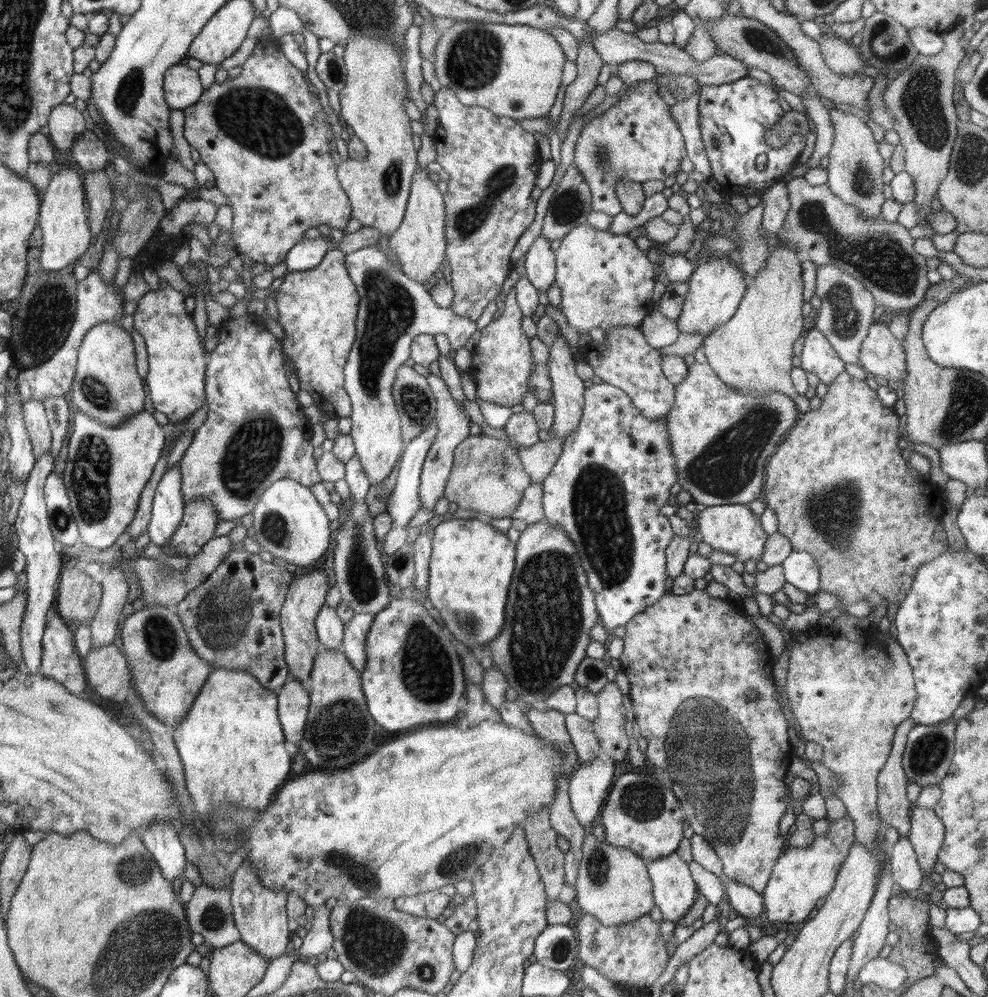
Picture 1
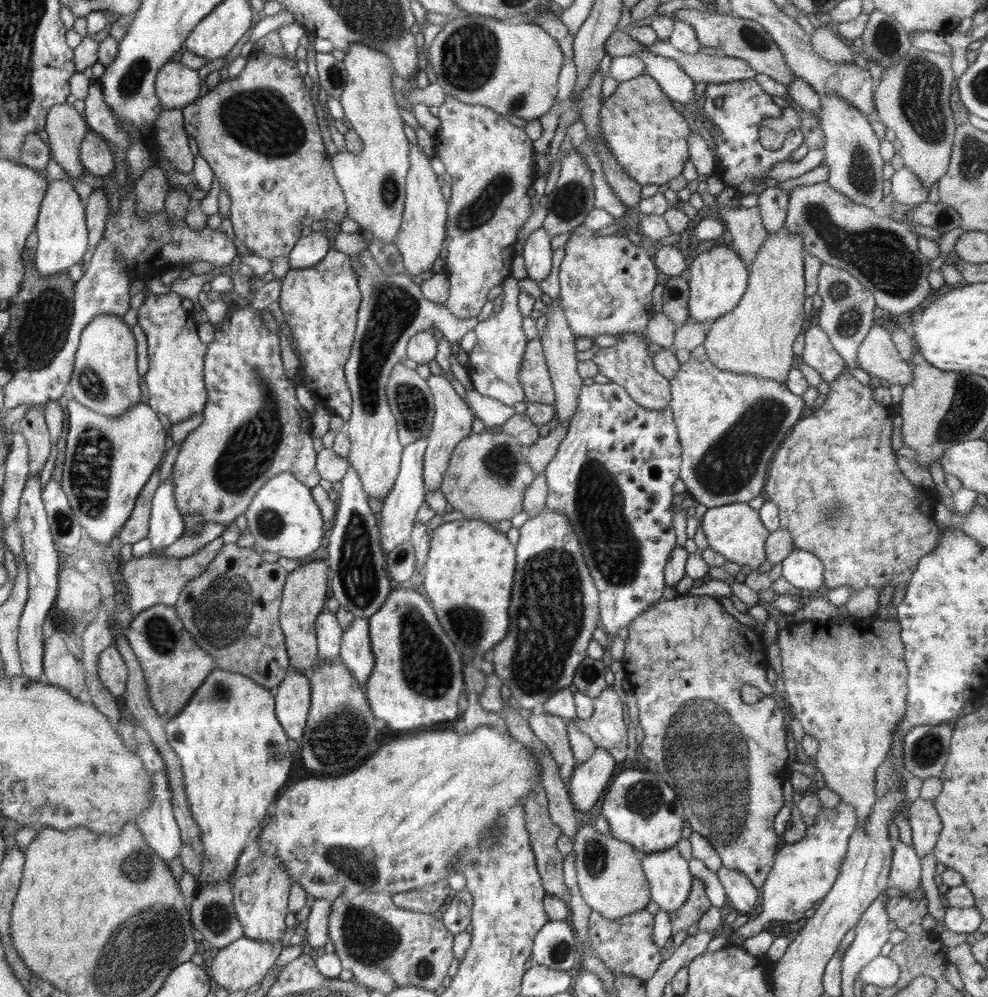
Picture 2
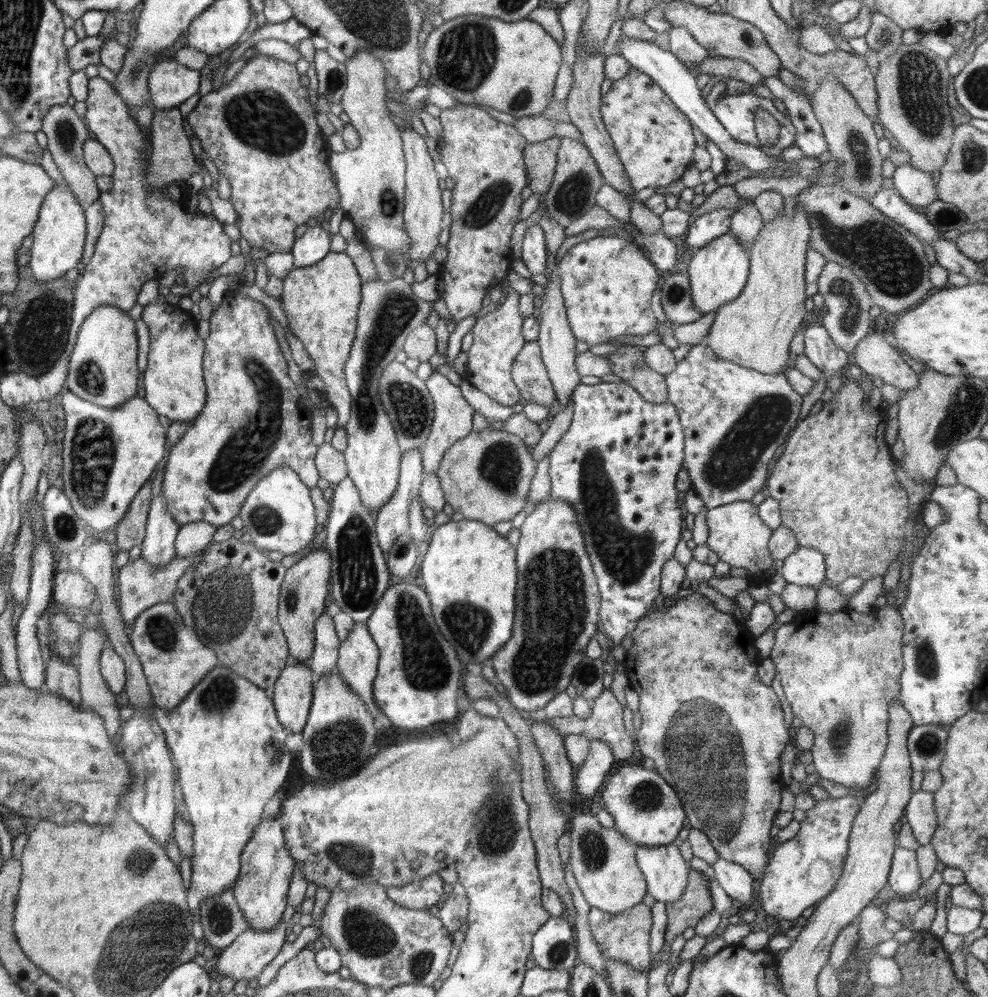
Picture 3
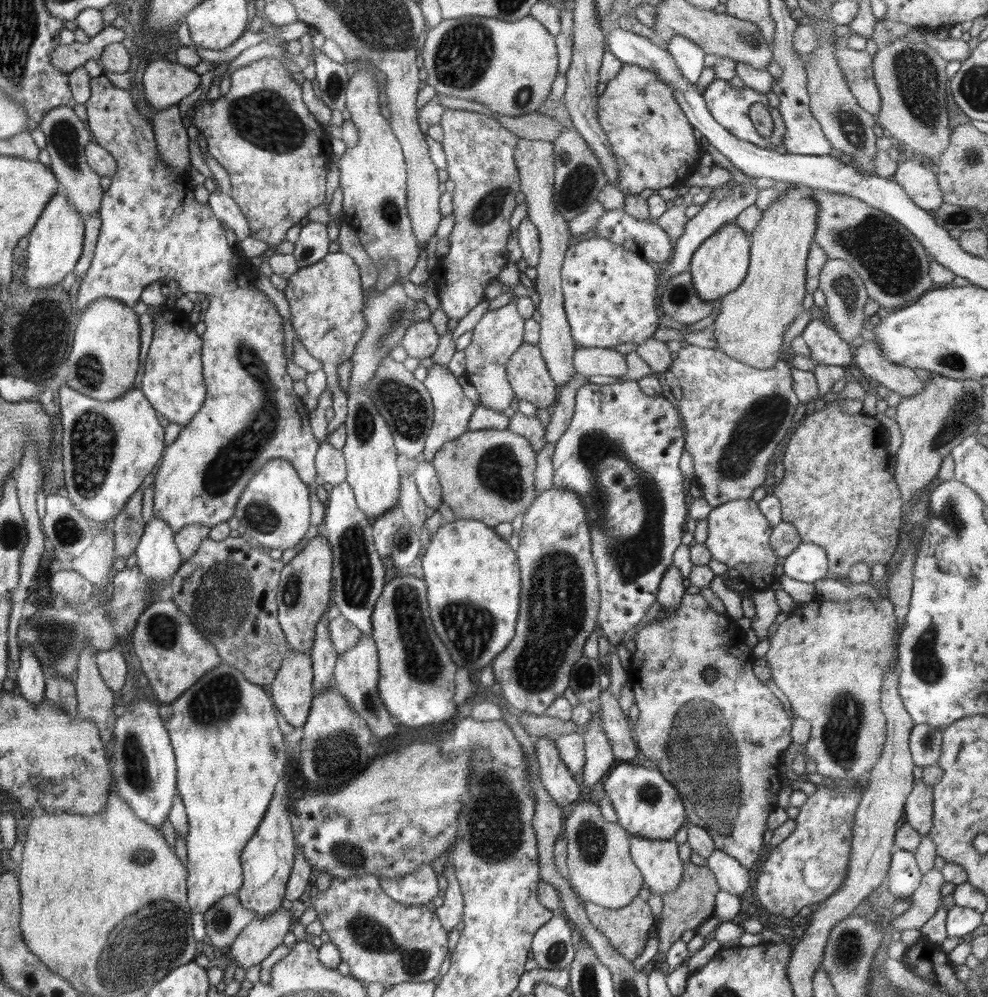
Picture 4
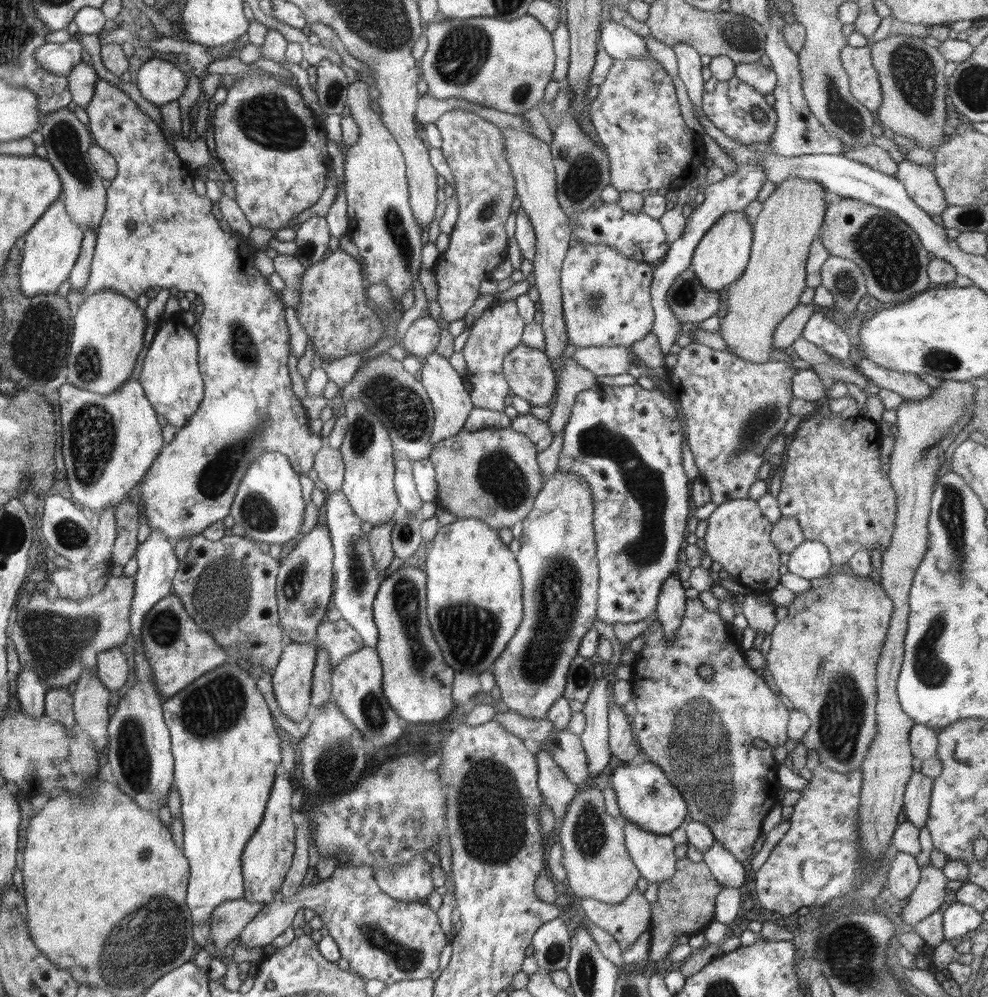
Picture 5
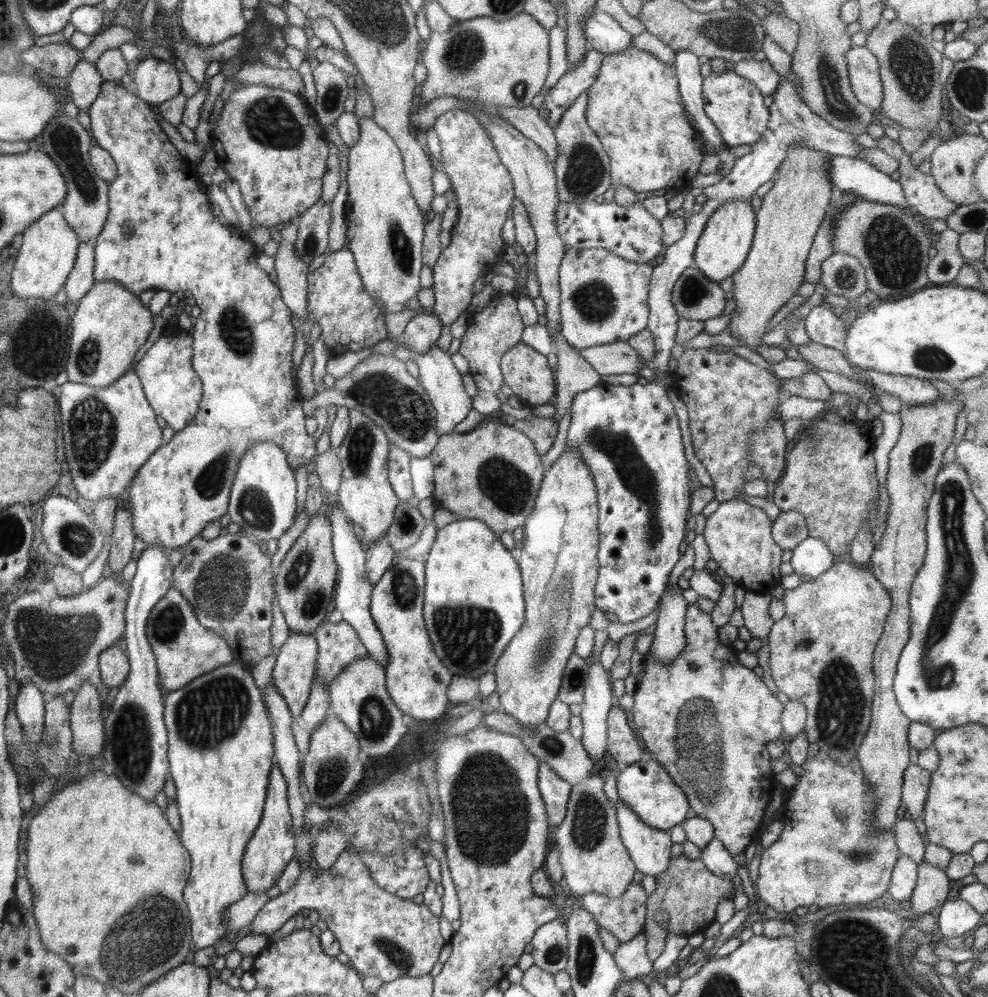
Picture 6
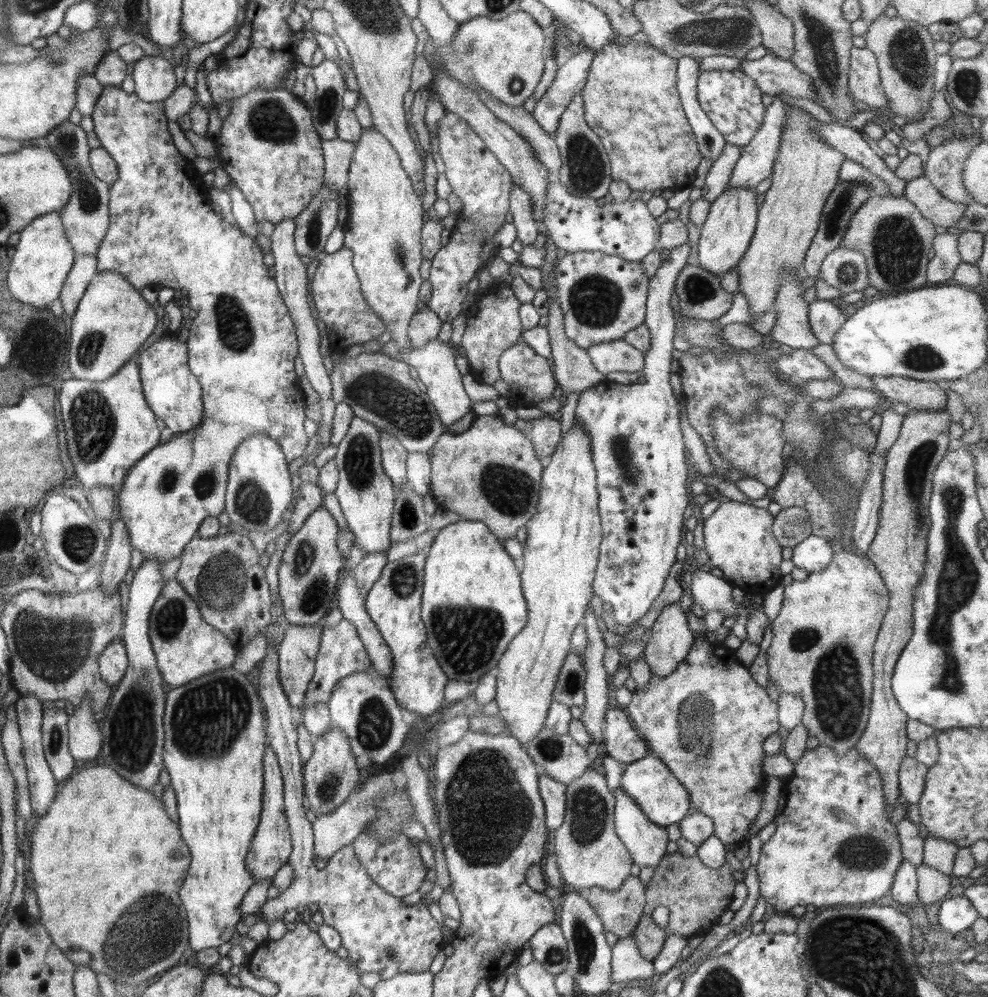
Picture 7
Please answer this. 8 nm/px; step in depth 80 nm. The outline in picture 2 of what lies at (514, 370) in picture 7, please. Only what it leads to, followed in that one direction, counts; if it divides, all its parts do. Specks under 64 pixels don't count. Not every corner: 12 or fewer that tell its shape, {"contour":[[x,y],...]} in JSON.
{"contour":[[541,338],[527,342],[518,378],[525,401],[554,406]]}

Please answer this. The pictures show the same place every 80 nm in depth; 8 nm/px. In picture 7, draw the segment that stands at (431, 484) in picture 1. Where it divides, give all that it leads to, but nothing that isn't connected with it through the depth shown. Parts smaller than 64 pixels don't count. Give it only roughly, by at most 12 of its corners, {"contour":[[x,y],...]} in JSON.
{"contour":[[433,338],[400,356],[380,352],[414,366],[445,428],[471,411],[456,356]]}

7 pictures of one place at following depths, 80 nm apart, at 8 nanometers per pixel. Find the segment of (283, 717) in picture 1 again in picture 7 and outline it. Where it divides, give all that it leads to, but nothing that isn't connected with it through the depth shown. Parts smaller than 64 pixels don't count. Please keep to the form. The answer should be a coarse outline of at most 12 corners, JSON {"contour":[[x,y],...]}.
{"contour":[[288,624],[279,644],[280,684],[295,712],[304,703],[322,638]]}

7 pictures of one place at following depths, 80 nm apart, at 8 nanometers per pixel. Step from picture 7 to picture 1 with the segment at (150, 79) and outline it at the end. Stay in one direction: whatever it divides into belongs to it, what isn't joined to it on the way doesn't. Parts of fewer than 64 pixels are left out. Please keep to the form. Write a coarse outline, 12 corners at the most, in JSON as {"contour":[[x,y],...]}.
{"contour":[[182,62],[164,75],[171,109],[183,110],[203,93],[198,71]]}

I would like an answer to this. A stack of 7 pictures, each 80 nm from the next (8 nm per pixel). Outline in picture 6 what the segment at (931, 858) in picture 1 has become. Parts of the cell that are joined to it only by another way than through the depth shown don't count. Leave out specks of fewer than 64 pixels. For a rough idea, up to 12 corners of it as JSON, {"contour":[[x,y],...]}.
{"contour":[[916,763],[904,771],[901,802],[923,816],[931,773]]}

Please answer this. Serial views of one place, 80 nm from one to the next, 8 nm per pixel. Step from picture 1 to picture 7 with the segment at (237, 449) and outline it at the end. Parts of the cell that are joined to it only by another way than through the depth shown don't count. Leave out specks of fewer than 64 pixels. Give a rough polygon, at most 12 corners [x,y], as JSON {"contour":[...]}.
{"contour":[[105,86],[99,272],[188,292],[202,424],[117,489],[144,560],[225,510],[253,434],[306,452],[266,254],[214,212],[163,101]]}

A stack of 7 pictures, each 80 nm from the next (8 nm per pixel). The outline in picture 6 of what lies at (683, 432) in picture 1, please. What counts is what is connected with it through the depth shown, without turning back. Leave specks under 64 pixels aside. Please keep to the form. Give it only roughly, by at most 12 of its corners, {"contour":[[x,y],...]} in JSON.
{"contour":[[687,348],[672,384],[715,499],[744,495],[750,435],[780,419],[770,369],[726,351]]}

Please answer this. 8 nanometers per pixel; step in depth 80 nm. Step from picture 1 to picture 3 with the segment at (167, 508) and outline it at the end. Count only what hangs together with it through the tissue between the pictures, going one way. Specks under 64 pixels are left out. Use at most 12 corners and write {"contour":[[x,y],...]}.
{"contour":[[162,492],[151,500],[141,557],[152,566],[177,556],[179,531]]}

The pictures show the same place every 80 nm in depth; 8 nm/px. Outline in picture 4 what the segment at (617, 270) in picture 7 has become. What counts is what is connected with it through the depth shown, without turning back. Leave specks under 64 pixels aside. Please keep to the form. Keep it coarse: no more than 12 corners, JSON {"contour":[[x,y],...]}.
{"contour":[[607,238],[570,245],[561,288],[583,347],[658,330],[658,269]]}

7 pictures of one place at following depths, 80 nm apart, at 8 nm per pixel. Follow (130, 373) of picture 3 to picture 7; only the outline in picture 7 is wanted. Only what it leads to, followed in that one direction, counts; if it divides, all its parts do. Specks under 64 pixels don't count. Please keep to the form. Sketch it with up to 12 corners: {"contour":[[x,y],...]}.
{"contour":[[104,270],[72,315],[72,378],[102,382],[158,316]]}

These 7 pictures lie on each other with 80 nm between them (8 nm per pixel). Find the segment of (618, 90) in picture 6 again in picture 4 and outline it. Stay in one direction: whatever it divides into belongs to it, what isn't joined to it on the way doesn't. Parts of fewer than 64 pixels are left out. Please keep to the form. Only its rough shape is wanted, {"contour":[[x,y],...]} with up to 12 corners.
{"contour":[[623,64],[597,97],[618,185],[681,186],[702,148],[672,87]]}

